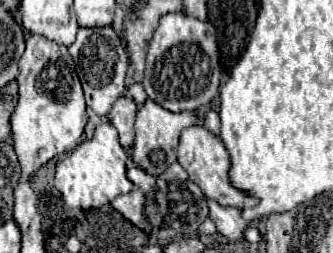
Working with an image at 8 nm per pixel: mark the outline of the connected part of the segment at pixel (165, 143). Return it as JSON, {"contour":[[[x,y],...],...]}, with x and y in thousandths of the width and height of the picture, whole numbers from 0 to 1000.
{"contour":[[[441,387],[405,466],[405,569],[399,569],[399,601],[393,601],[399,640],[441,688],[483,696],[508,664],[508,648],[520,648],[532,632],[526,585],[538,561],[538,530],[544,530],[544,514],[556,514],[574,490],[592,490],[586,443],[532,443],[532,451],[502,443],[495,427],[477,427],[477,411],[465,411],[459,395]]]}

